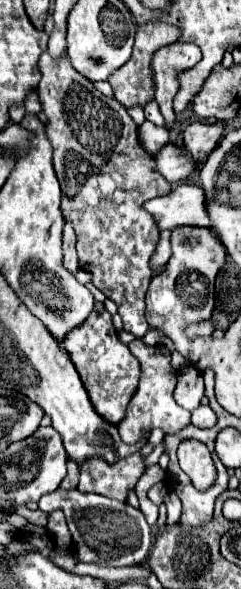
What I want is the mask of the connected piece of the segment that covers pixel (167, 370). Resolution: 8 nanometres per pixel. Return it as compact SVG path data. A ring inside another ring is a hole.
M135 338L129 344L129 350L133 352L133 356L141 364L141 382L139 382L135 396L129 402L125 418L119 422L119 434L121 434L123 442L125 444L137 444L139 440L143 440L143 432L145 430L151 432L153 428L161 428L165 434L177 434L179 430L189 426L191 424L191 412L181 408L173 398L173 390L177 386L177 374L179 372L175 372L175 368L171 366L171 356L161 354L161 350L155 346L147 346L141 338Z

